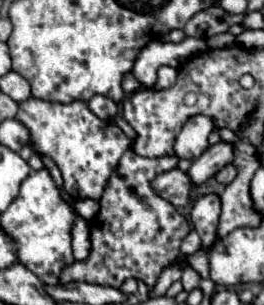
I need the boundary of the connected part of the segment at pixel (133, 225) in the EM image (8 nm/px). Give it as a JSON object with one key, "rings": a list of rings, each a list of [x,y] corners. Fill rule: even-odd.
{"rings":[[[133,149],[119,161],[119,169],[111,175],[103,199],[99,201],[101,211],[91,219],[91,255],[87,261],[75,261],[61,273],[61,283],[81,281],[95,285],[121,287],[129,277],[145,281],[149,287],[155,285],[163,267],[173,263],[181,253],[179,245],[191,231],[191,225],[183,215],[175,211],[169,201],[163,201],[151,189],[151,177],[157,173],[177,167],[177,157],[141,157]]]}

